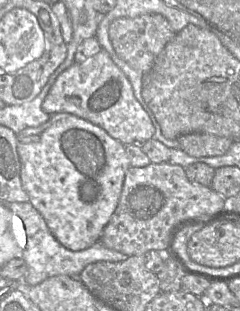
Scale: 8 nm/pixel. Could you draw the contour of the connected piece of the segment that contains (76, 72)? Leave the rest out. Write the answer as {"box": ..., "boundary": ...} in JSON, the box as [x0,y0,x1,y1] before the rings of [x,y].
{"box":[42,49,155,146],"boundary":[[[104,49],[84,62],[74,62],[63,71],[45,97],[42,110],[48,115],[69,113],[87,120],[125,146],[143,144],[152,139],[155,133],[150,117],[135,98],[127,76]]]}

